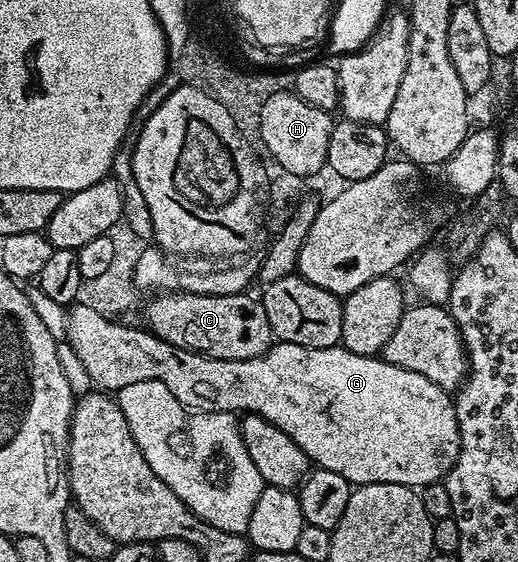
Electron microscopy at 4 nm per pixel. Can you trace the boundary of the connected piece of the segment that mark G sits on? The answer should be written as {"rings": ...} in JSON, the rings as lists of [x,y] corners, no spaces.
{"rings":[[[74,303],[68,309],[67,315],[68,323],[65,326],[67,341],[74,348],[75,353],[78,354],[80,361],[83,362],[87,370],[87,374],[90,375],[92,383],[98,389],[109,394],[115,394],[123,386],[132,386],[134,382],[158,380],[167,386],[167,390],[171,390],[171,394],[175,394],[175,398],[179,398],[179,402],[184,408],[191,408],[194,412],[231,412],[234,414],[262,416],[267,422],[271,422],[271,426],[279,426],[279,430],[283,430],[283,434],[287,434],[287,438],[291,438],[291,442],[295,442],[295,446],[299,446],[299,450],[303,450],[303,454],[307,454],[307,458],[316,467],[323,470],[332,470],[334,474],[340,474],[342,478],[347,478],[347,482],[354,486],[362,484],[402,484],[408,488],[420,490],[427,484],[442,481],[451,466],[457,461],[458,450],[461,448],[461,439],[459,438],[458,416],[455,414],[455,402],[452,395],[437,386],[437,384],[433,384],[424,375],[404,369],[403,366],[391,366],[391,362],[382,360],[377,356],[355,354],[351,350],[340,346],[335,348],[308,348],[307,346],[275,342],[267,351],[259,354],[259,358],[220,360],[210,356],[201,356],[197,352],[189,352],[186,348],[171,346],[171,342],[161,340],[152,330],[146,330],[144,327],[141,327],[142,329],[128,328],[127,325],[120,324],[120,319],[104,316],[98,311],[91,310],[90,307],[79,303]]]}

